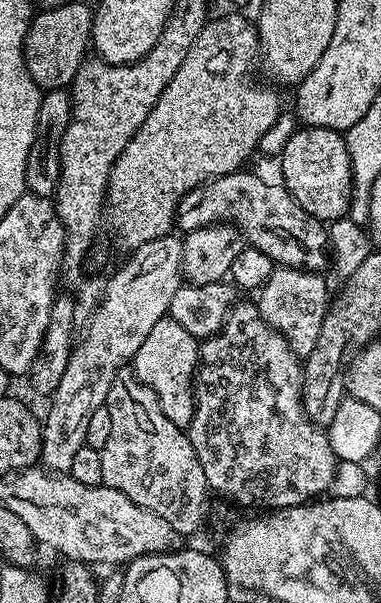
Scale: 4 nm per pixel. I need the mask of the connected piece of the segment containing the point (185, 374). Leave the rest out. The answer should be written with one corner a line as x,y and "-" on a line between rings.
163,318
155,321
151,333
147,333
147,341
139,345
131,360
132,374
143,385
147,385
159,397
159,405
167,417
167,421
175,421
182,429
188,428
193,416
193,384
197,373
197,356
199,341
179,321

